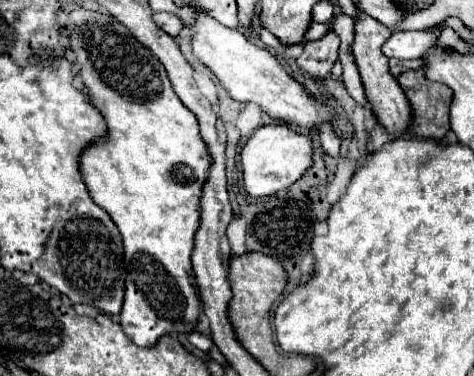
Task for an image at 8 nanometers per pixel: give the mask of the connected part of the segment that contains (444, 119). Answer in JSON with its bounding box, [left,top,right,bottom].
[397,70,453,140]

